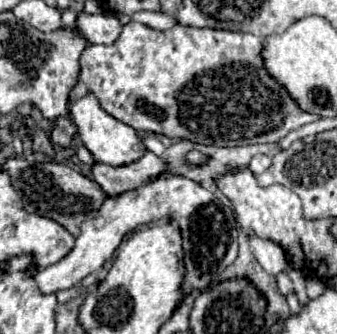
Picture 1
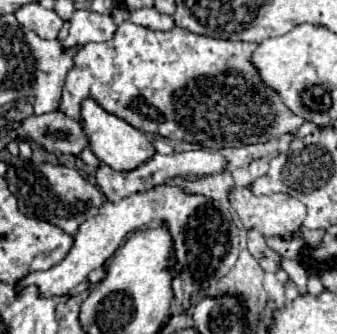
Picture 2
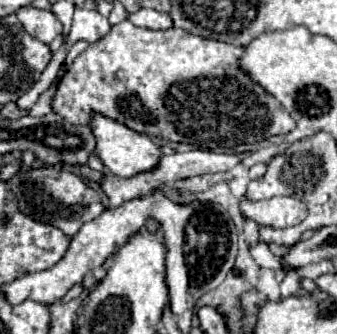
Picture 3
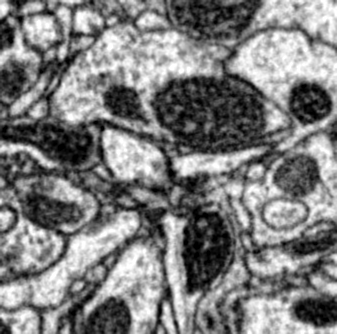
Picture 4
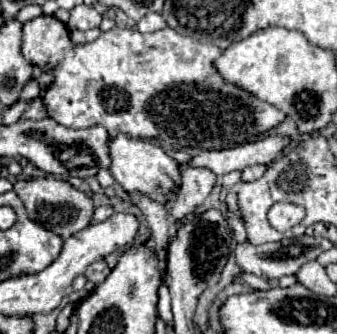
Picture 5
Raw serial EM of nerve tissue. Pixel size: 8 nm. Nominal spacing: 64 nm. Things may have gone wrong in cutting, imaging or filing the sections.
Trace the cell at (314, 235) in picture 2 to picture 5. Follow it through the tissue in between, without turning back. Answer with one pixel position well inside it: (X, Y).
(283, 217)

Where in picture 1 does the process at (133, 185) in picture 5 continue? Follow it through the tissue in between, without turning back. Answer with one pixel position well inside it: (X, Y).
(110, 141)

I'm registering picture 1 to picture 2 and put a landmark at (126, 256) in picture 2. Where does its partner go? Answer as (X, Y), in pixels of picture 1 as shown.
(124, 259)

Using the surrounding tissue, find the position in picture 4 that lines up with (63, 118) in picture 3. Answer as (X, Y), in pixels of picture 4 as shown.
(63, 118)

